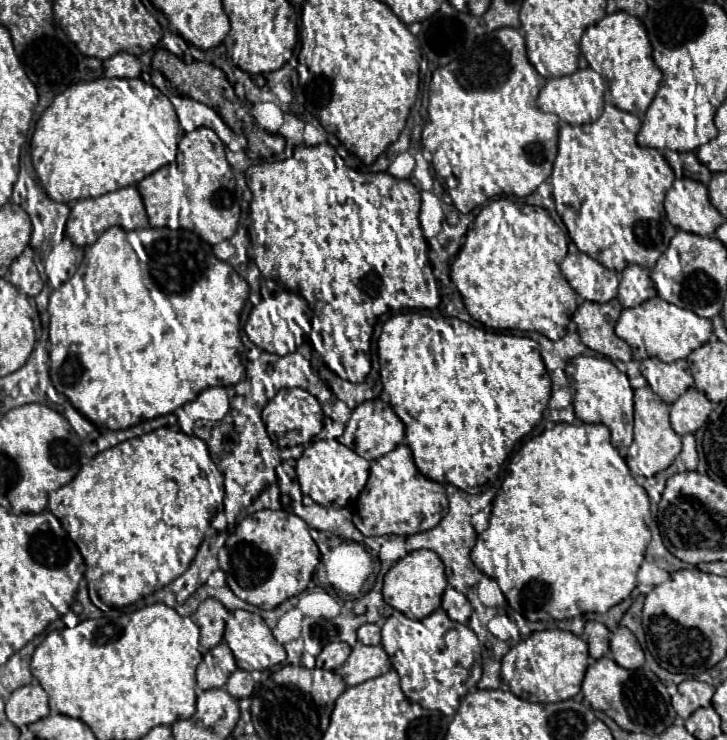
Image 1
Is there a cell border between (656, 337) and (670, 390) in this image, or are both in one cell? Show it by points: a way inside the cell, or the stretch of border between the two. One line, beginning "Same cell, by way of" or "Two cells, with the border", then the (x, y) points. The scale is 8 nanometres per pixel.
Two cells, with the border (639, 362), (648, 359), (648, 357), (658, 358), (664, 363), (686, 360)

